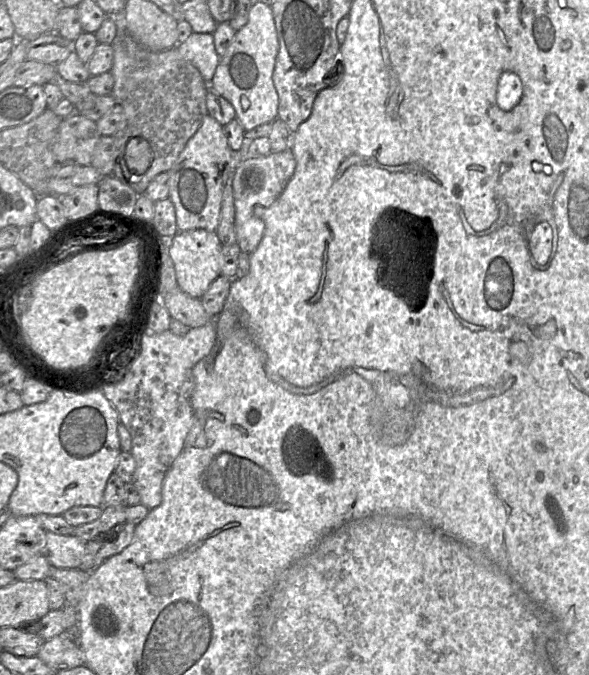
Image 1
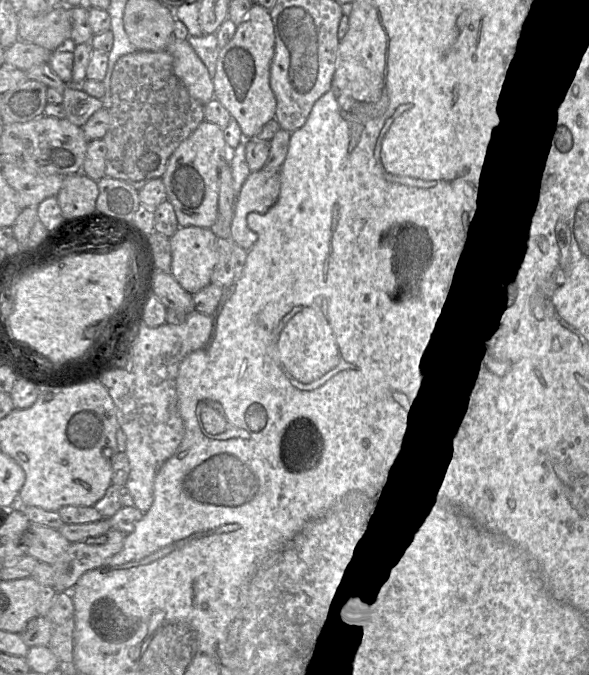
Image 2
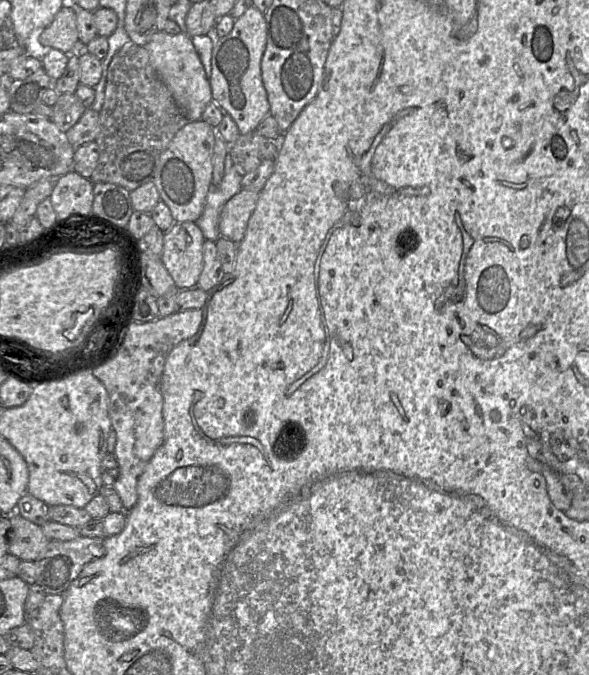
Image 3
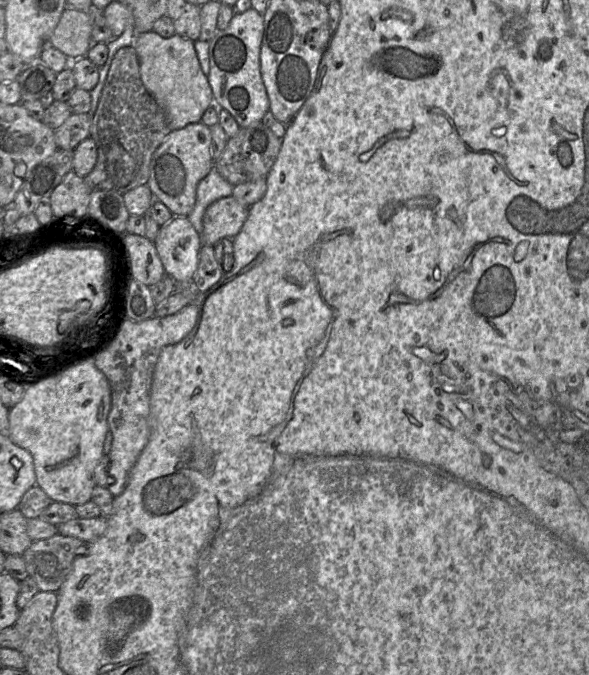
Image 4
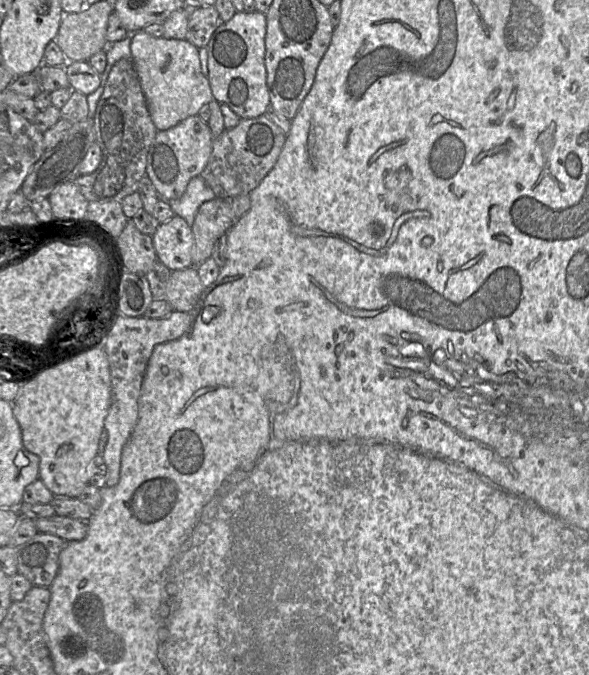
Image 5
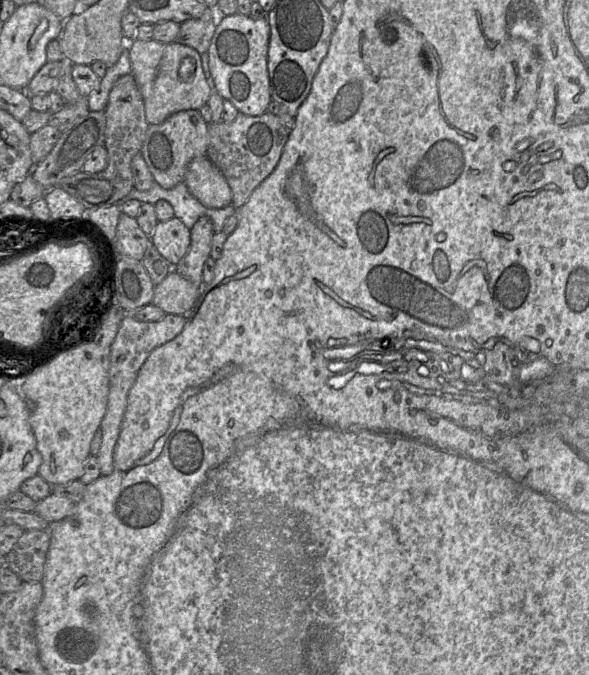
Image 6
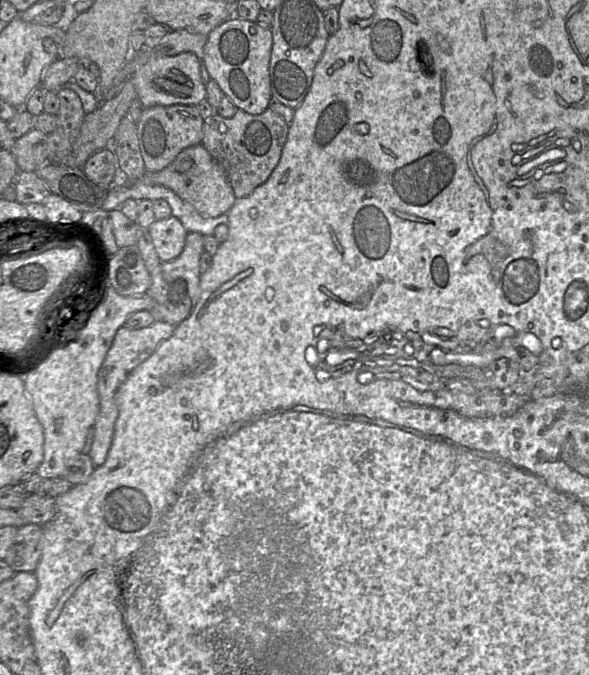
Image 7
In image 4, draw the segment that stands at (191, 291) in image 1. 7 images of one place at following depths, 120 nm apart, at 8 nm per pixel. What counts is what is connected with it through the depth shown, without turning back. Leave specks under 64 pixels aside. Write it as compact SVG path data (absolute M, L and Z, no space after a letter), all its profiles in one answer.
M174 216L161 226L154 244L167 275L176 283L193 280L202 242L188 216Z

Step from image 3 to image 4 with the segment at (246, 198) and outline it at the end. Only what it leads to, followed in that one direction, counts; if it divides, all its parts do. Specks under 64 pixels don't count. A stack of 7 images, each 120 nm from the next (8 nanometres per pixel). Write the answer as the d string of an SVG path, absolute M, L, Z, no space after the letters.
M232 195L210 204L203 215L202 246L214 246L223 238L234 238L241 230L249 207L242 205Z

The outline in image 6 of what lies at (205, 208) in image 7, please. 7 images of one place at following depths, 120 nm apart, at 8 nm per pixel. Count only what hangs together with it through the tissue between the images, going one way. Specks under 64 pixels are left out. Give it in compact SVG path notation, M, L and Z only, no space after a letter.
M207 156L196 157L188 164L184 183L207 208L223 208L232 204L232 191L226 178Z

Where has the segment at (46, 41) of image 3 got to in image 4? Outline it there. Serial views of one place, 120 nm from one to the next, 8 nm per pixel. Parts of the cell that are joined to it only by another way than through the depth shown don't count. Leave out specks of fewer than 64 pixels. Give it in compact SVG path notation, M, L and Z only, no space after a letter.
M67 7L48 38L48 44L60 50L70 60L86 56L92 43L94 9L77 10Z

